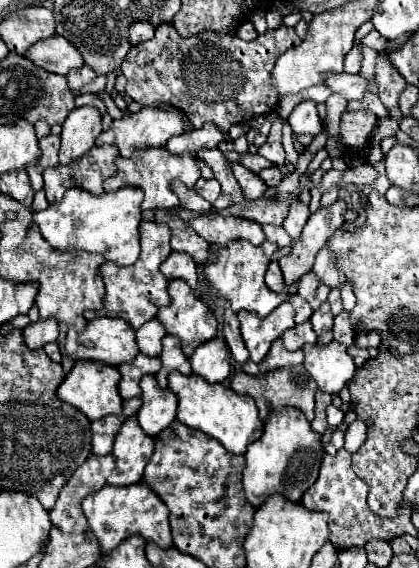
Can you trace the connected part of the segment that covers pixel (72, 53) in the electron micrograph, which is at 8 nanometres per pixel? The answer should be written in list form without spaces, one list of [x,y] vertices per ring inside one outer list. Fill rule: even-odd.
[[[54,36],[42,42],[36,42],[26,56],[36,62],[36,66],[42,66],[44,70],[50,70],[54,74],[68,74],[74,68],[82,68],[84,60],[76,46],[72,46],[66,38]]]

